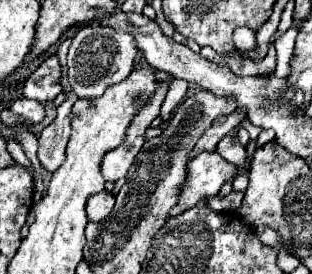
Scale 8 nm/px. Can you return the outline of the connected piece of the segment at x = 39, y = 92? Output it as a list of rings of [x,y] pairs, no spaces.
[[[52,54],[30,74],[30,78],[24,84],[24,96],[38,100],[42,104],[54,100],[62,92],[60,76],[62,76],[62,68],[58,56]]]

